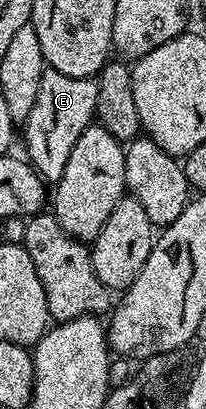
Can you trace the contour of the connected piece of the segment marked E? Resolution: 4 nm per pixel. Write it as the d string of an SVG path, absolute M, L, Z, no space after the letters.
M49 66L42 71L40 94L36 94L36 106L32 106L24 128L25 155L43 180L56 182L64 174L64 165L68 163L68 154L72 154L72 146L76 146L76 138L95 119L97 89L94 78L68 78L68 74L60 74L60 70Z

